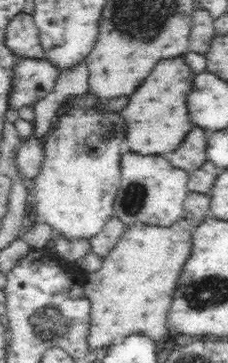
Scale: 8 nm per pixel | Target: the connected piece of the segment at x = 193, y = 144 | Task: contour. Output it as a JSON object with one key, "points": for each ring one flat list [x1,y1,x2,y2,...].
{"points":[[194,125,185,142,173,152,168,152,165,158,189,172,200,168,208,161,207,147,210,132,206,127]]}

